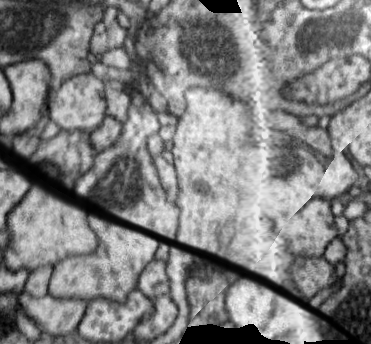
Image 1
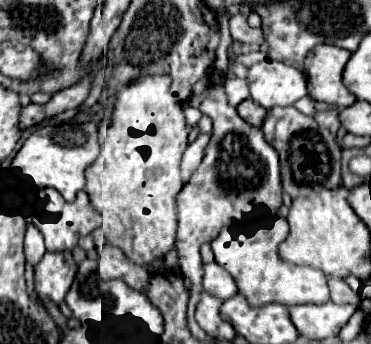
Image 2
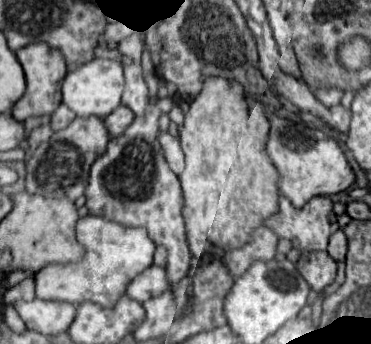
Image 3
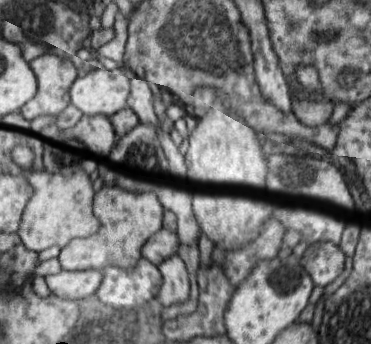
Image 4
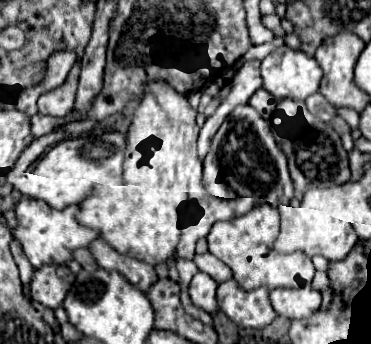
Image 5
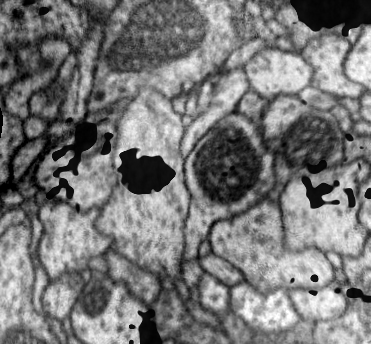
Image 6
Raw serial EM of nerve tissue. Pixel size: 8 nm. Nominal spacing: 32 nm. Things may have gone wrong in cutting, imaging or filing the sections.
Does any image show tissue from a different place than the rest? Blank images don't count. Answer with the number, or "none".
none

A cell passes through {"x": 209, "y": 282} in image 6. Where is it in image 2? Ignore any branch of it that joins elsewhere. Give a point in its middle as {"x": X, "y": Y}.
{"x": 208, "y": 318}

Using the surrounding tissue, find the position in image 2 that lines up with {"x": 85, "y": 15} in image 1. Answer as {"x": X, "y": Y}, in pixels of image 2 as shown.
{"x": 269, "y": 7}

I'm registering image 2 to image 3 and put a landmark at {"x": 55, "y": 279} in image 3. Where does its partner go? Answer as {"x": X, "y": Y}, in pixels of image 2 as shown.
{"x": 310, "y": 282}

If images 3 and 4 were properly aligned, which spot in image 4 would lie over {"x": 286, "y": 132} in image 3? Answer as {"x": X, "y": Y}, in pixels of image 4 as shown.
{"x": 288, "y": 169}

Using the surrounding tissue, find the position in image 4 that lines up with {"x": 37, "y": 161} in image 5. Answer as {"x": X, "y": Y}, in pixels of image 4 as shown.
{"x": 350, "y": 187}

